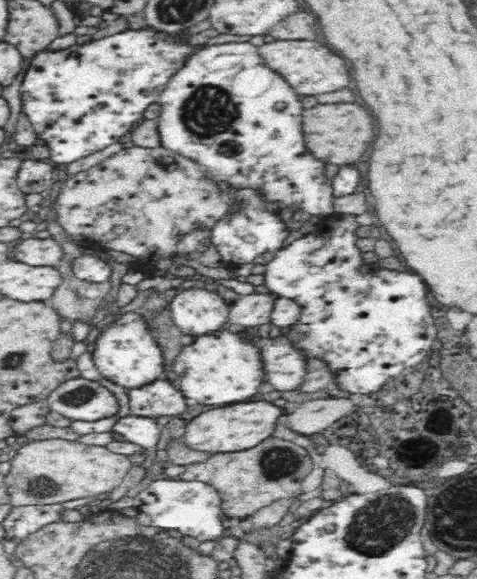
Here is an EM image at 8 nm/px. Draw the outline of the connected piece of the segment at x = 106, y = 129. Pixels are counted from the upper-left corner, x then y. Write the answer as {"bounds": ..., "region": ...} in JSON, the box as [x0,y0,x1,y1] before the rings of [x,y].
{"bounds":[20,27,194,165],"region":[[[152,27],[144,30],[126,29],[99,40],[91,40],[87,44],[73,44],[64,50],[44,48],[32,56],[20,86],[21,112],[32,123],[37,138],[44,140],[50,150],[48,161],[54,165],[70,164],[118,143],[120,136],[131,132],[140,118],[143,118],[144,110],[160,98],[170,79],[194,52],[188,39],[174,38],[177,33],[162,32]]]}

